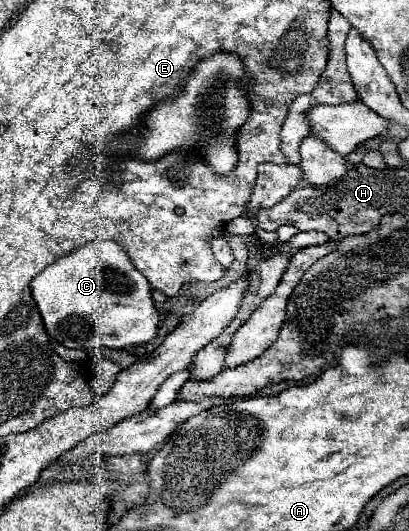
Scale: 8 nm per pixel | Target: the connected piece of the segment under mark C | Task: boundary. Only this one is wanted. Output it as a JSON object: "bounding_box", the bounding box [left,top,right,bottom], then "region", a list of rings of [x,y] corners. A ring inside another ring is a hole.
{"bounding_box":[30,240,158,348],"region":[[[94,240],[62,256],[30,282],[30,290],[48,336],[66,348],[126,348],[132,344],[146,344],[156,336],[158,312],[150,294],[150,284],[146,276],[134,268],[126,250],[116,242]]]}

